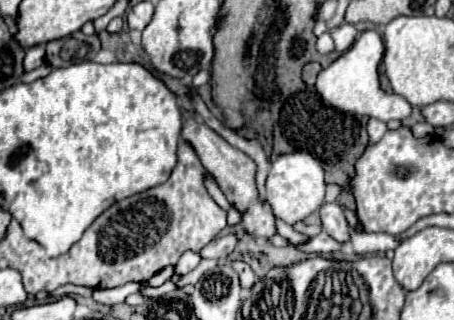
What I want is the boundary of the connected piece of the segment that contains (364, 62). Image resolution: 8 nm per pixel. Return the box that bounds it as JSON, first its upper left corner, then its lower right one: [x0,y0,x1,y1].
[317,30,411,122]

